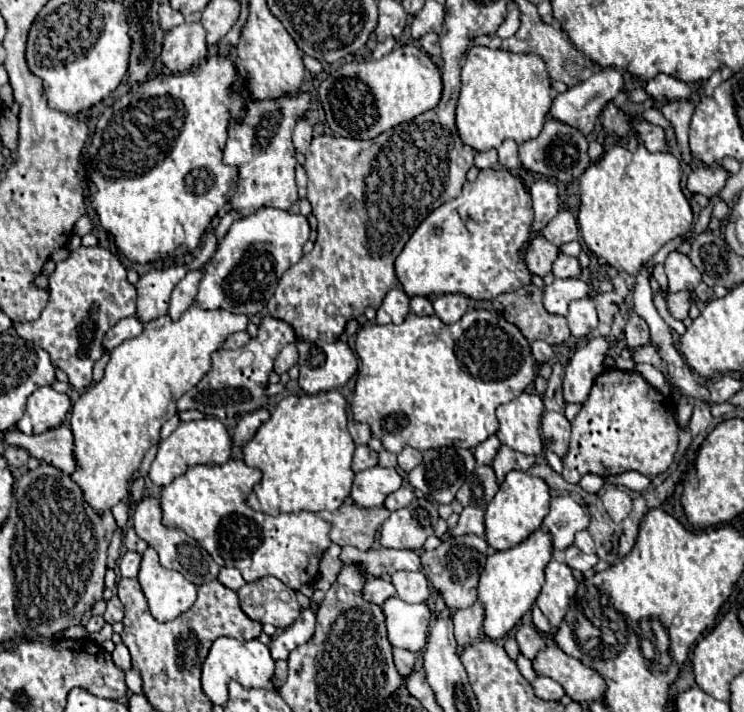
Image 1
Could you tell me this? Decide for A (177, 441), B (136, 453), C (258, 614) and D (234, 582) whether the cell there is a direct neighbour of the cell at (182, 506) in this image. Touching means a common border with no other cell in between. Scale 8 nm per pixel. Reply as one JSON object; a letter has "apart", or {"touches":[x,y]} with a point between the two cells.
{"A":{"touches":[192,466]},"B":"apart","C":{"touches":[272,576]},"D":{"touches":[238,570]}}

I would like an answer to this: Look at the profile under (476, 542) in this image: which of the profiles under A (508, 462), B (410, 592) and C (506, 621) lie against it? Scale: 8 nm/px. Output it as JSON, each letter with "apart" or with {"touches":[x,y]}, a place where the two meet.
{"A":"apart","B":{"touches":[424,575]},"C":{"touches":[479,577]}}

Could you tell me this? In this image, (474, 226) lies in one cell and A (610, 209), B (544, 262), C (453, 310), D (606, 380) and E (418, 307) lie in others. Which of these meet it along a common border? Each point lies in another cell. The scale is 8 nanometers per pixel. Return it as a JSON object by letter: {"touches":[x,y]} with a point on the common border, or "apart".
{"A":"apart","B":{"touches":[523,258]},"C":{"touches":[452,293]},"D":"apart","E":{"touches":[420,296]}}

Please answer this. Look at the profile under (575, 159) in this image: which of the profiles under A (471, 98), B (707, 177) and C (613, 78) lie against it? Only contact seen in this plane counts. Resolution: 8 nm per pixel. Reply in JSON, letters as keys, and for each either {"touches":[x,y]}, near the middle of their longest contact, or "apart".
{"A":{"touches":[535,136]},"B":"apart","C":{"touches":[568,125]}}

